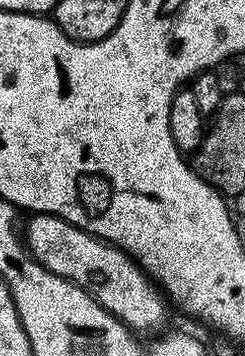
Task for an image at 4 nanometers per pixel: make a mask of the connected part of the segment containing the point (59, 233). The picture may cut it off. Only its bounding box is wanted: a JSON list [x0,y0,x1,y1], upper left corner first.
[24,212,167,333]

